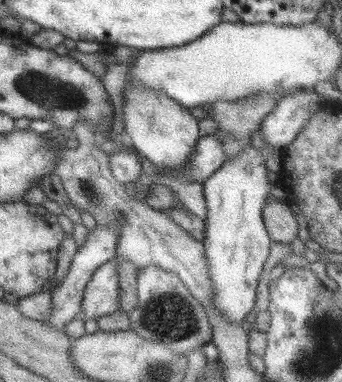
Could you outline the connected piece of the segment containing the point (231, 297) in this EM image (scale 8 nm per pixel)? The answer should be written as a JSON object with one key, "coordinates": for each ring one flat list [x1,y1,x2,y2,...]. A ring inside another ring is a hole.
{"coordinates":[[248,145,234,160,224,163,221,169,203,184,207,207,206,252,210,257,210,277,214,283,213,301,222,316,234,325,242,325,248,313,256,308,256,291,270,257,270,238,264,209,269,196,276,192,270,182,267,155]]}

